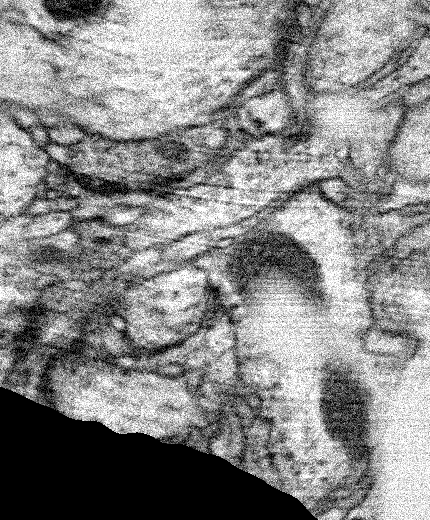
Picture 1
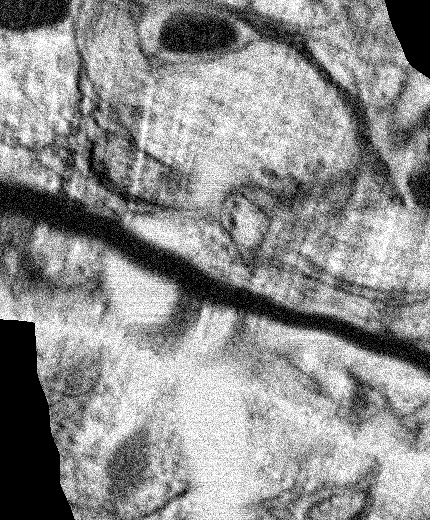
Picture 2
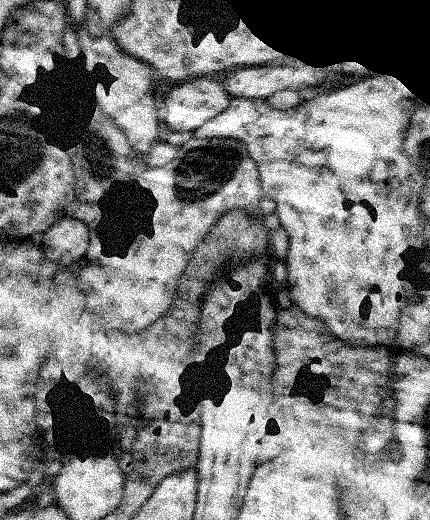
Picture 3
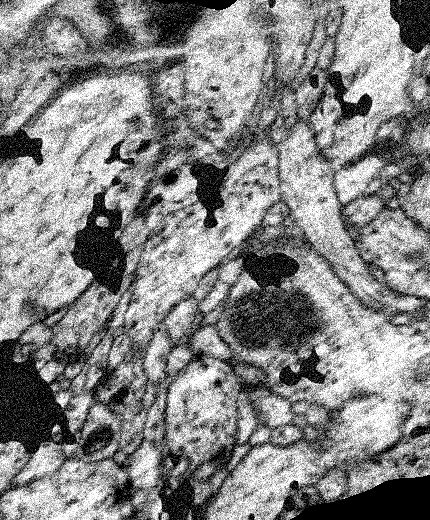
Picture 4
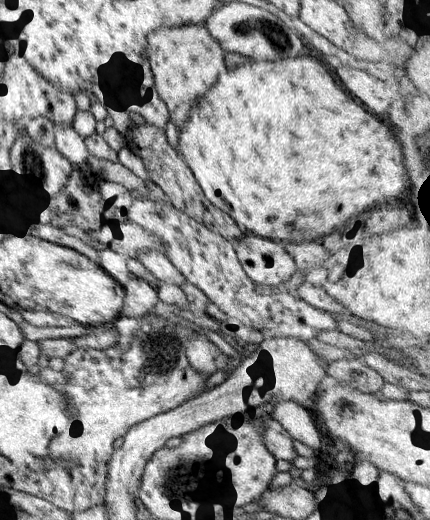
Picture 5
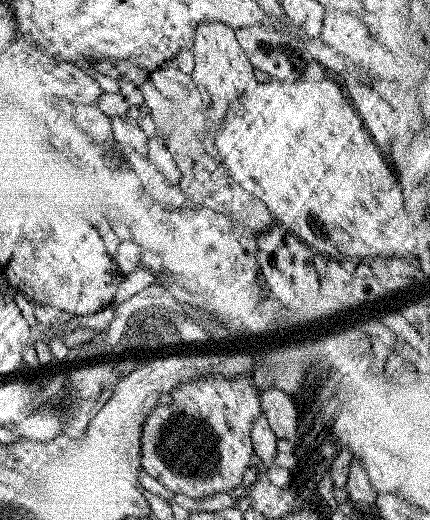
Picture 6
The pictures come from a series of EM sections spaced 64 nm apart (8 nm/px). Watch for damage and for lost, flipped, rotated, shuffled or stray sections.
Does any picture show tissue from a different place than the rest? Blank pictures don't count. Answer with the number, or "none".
3

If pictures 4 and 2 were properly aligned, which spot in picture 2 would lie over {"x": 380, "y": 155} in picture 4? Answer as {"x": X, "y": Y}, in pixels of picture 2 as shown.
{"x": 359, "y": 393}

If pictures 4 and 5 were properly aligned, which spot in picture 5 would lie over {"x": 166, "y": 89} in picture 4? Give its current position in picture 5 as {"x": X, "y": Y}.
{"x": 382, "y": 209}

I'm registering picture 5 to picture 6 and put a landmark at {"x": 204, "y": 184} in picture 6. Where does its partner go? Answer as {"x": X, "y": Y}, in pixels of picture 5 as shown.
{"x": 178, "y": 191}

